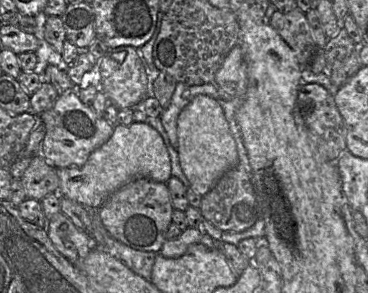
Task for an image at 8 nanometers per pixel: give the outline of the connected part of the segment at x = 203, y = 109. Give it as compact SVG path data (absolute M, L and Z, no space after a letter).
M205 95L194 97L181 111L177 119L180 166L193 192L205 196L219 179L238 164L235 140L220 105Z

